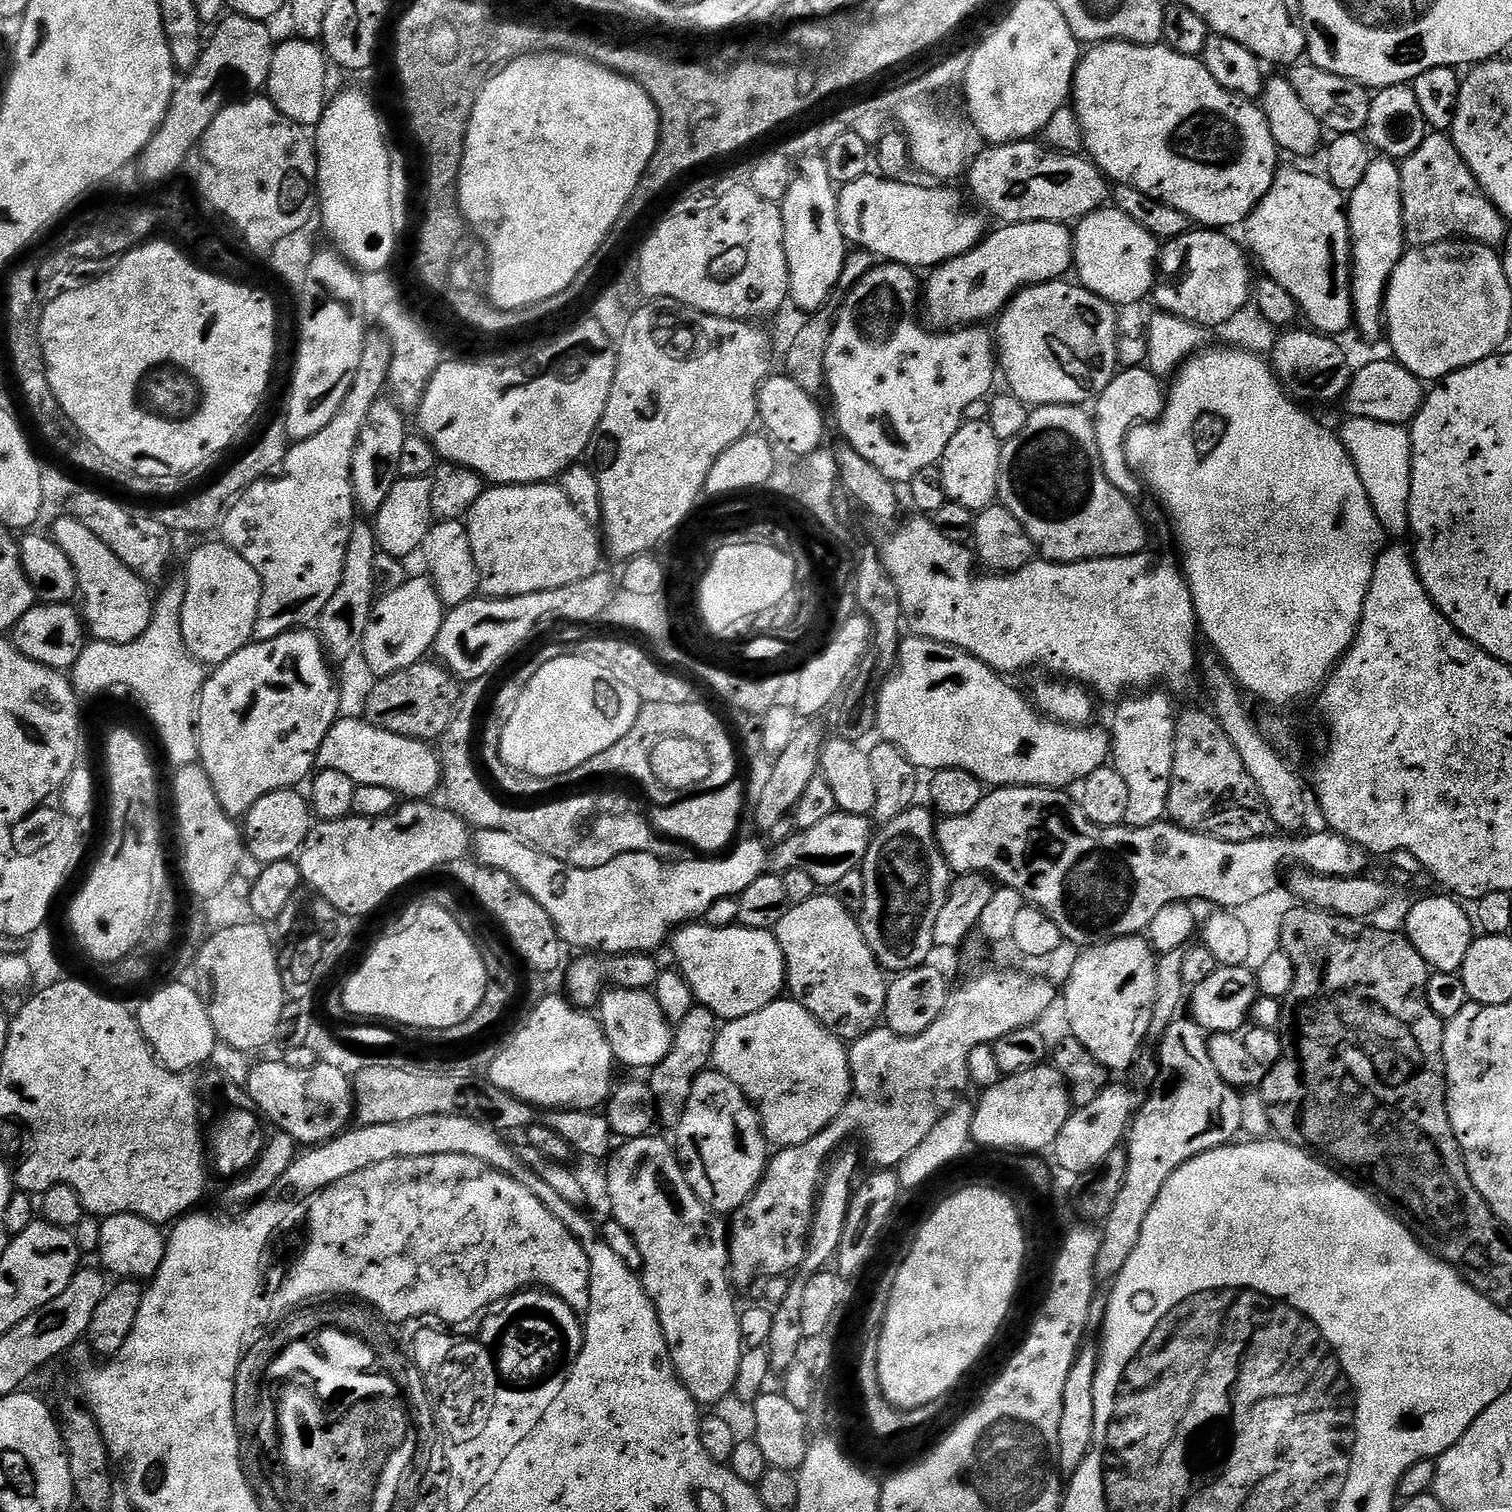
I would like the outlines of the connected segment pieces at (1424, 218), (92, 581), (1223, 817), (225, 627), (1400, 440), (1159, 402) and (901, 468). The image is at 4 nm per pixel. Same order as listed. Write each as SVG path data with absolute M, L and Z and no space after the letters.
M1432 132L1422 146L1400 164L1404 239L1411 247L1425 248L1443 240L1475 240L1487 248L1499 249L1510 235L1509 221L1494 206L1474 178L1470 166L1458 154L1451 135Z
M61 514L53 522L50 535L55 544L62 546L62 554L70 558L70 566L74 566L78 604L82 609L87 635L92 640L115 644L134 642L139 638L152 621L154 607L153 593L148 593L149 585L144 579L125 566L118 554L114 554L114 550L110 550L110 546L98 538L98 534L70 515Z
M1188 708L1176 717L1174 774L1166 816L1178 828L1216 836L1219 840L1246 842L1269 835L1266 802L1262 802L1254 778L1250 778L1246 766L1242 766L1242 757L1211 711Z
M200 544L188 556L188 569L182 573L186 598L182 602L182 638L188 653L205 666L215 666L234 658L238 650L253 643L254 626L258 618L258 606L262 602L264 587L258 578L258 570L242 558L230 545Z
M1348 418L1345 421L1344 429L1339 429L1338 435L1358 470L1358 478L1362 478L1362 486L1366 486L1366 494L1378 522L1389 537L1407 537L1410 532L1412 477L1412 437L1409 429L1402 424L1374 422L1367 418Z
M1141 368L1121 369L1115 378L1106 386L1106 390L1097 397L1093 411L1093 424L1095 426L1095 438L1098 441L1099 458L1102 459L1102 466L1106 478L1116 489L1121 490L1128 499L1136 500L1144 490L1141 477L1128 465L1125 457L1124 443L1129 433L1143 424L1155 423L1160 419L1164 411L1166 392L1159 377L1151 372L1151 369Z
M880 262L872 267L860 282L853 288L847 289L845 296L848 297L845 298L844 305L841 308L839 306L835 313L835 324L833 332L830 334L829 349L826 350L826 392L827 395L832 395L832 404L836 407L836 420L840 423L843 439L854 450L858 450L858 454L862 454L862 458L866 458L866 462L878 466L878 470L882 470L882 474L886 474L886 478L890 478L893 482L907 482L914 478L914 474L918 474L918 470L937 467L941 458L946 454L946 446L950 446L950 438L954 438L954 434L958 434L960 425L965 423L966 406L985 399L993 391L993 389L991 390L992 383L998 380L998 349L994 343L993 333L989 329L987 332L987 327L965 326L943 332L929 330L922 320L922 325L920 325L920 320L916 317L916 308L918 312L918 305L922 300L922 284L921 281L916 281L916 276L917 273L913 269L901 264Z

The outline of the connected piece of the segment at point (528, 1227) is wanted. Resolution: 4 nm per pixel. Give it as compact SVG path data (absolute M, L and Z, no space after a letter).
M446 1154L445 1156L403 1156L390 1162L378 1162L366 1170L358 1170L338 1182L334 1182L323 1192L312 1197L308 1208L308 1241L296 1260L296 1265L288 1272L288 1277L280 1284L276 1292L276 1308L280 1314L287 1314L297 1308L323 1301L325 1298L351 1298L369 1308L375 1309L388 1322L412 1322L416 1312L437 1312L448 1320L463 1320L471 1316L480 1305L491 1309L489 1300L499 1305L501 1300L515 1297L517 1294L531 1289L531 1284L545 1284L547 1291L562 1298L577 1314L587 1313L590 1306L590 1262L586 1258L586 1250L580 1245L576 1235L526 1186L522 1186L513 1176L507 1176L497 1168L492 1168L478 1158L470 1158L462 1154Z

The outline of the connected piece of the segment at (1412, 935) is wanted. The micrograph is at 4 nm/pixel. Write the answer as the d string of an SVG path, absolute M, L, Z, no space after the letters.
M1448 894L1440 895L1444 896L1428 896L1425 900L1415 901L1411 905L1403 931L1418 954L1422 954L1429 969L1459 973L1460 967L1464 965L1466 950L1470 950L1474 939L1474 925L1469 909L1459 899Z

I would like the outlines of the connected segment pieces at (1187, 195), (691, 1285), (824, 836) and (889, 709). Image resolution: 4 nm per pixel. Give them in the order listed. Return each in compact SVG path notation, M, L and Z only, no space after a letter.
M1110 40L1103 44L1091 45L1081 55L1080 64L1076 67L1070 104L1076 109L1076 117L1082 126L1087 159L1091 160L1113 185L1125 184L1134 190L1142 190L1142 194L1161 200L1163 204L1174 206L1174 210L1182 210L1182 214L1186 214L1193 225L1203 226L1208 230L1232 230L1228 228L1234 227L1235 224L1243 225L1263 196L1270 192L1276 178L1278 149L1274 142L1274 134L1270 134L1268 119L1264 117L1264 109L1259 103L1246 100L1243 96L1236 96L1233 92L1218 86L1218 82L1214 82L1214 74L1206 70L1203 59L1176 53L1163 43L1127 44L1125 40Z
M656 1134L647 1136L639 1136L633 1140L624 1140L621 1148L611 1153L608 1164L608 1200L612 1203L611 1215L622 1225L627 1232L632 1235L632 1241L638 1246L638 1254L642 1258L642 1279L644 1289L648 1297L652 1299L652 1304L656 1307L658 1314L658 1322L662 1326L662 1334L666 1338L666 1346L670 1350L670 1358L674 1370L679 1374L680 1380L686 1386L689 1394L695 1398L697 1405L716 1404L719 1400L724 1400L727 1396L733 1395L736 1387L736 1379L738 1378L738 1366L742 1362L745 1354L744 1343L742 1342L742 1330L740 1329L740 1313L741 1309L736 1308L736 1296L734 1285L730 1275L730 1265L728 1263L728 1237L729 1229L726 1227L719 1215L713 1212L711 1208L704 1205L698 1198L698 1194L694 1194L694 1190L690 1186L690 1182L684 1176L684 1168L680 1165L680 1159L676 1156L673 1145L668 1144L664 1140L659 1140Z
M837 810L830 814L830 818L818 822L818 826L810 826L810 830L798 830L789 840L773 848L763 839L741 839L727 854L719 858L700 858L704 860L680 858L675 862L669 862L649 852L631 852L606 862L606 866L579 868L566 862L558 862L558 858L550 858L550 854L531 848L514 834L506 834L506 830L485 828L475 829L471 851L474 853L475 863L494 870L502 870L502 874L510 874L510 878L514 878L514 882L518 882L518 886L522 886L522 890L526 890L526 894L534 898L534 902L538 902L538 906L542 906L542 910L550 914L561 941L569 949L582 948L578 950L588 954L652 954L656 952L655 948L660 948L663 944L665 947L666 941L676 929L704 918L710 906L718 899L739 897L740 893L746 890L746 886L750 886L750 882L758 882L758 878L763 876L783 874L795 868L807 868L817 885L836 884L838 878L843 878L844 875L850 874L850 870L863 865L873 835L874 824L868 816L855 816Z
M915 634L901 639L900 655L896 658L896 667L893 668L891 676L887 677L879 685L876 697L876 723L875 731L880 731L879 739L885 744L892 744L912 763L913 768L923 770L932 768L939 770L942 768L957 768L966 770L974 778L978 778L981 784L992 788L1058 788L1061 790L1071 789L1077 782L1085 780L1094 770L1105 767L1109 763L1112 751L1112 737L1109 729L1092 728L1093 726L1077 726L1075 724L1061 724L1058 720L1053 720L1041 714L1031 703L1024 701L1024 696L1016 688L1011 688L1007 684L1005 677L1001 673L994 671L990 666L986 666L978 658L971 656L969 652L963 652L961 648L955 648L942 642L927 640Z

